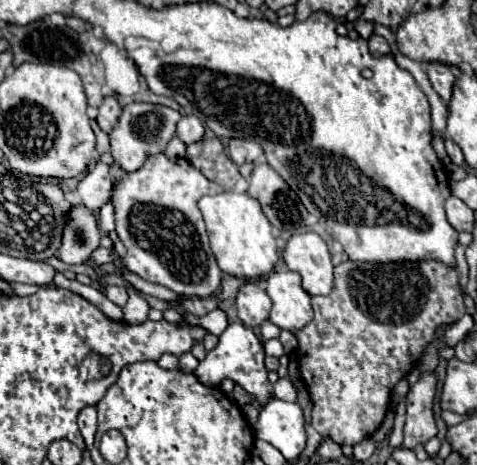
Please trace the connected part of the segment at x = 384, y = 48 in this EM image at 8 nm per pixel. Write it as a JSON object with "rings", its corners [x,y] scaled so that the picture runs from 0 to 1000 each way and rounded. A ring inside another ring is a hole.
{"rings":[[[782,71],[782,75],[774,80],[774,114],[778,114],[782,123],[811,118],[811,114],[816,114],[816,92],[811,92],[811,84],[799,80],[799,75],[790,75],[790,71]]]}

